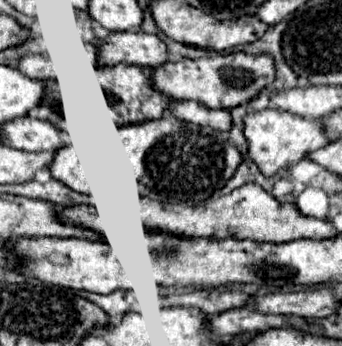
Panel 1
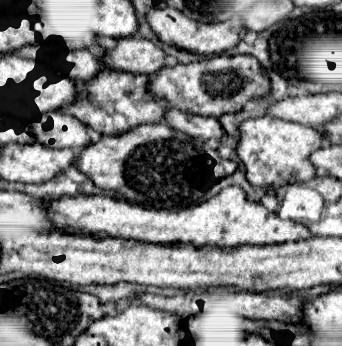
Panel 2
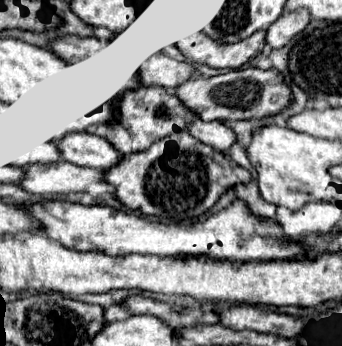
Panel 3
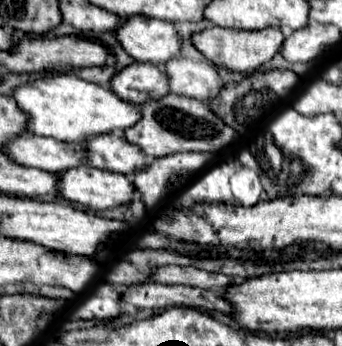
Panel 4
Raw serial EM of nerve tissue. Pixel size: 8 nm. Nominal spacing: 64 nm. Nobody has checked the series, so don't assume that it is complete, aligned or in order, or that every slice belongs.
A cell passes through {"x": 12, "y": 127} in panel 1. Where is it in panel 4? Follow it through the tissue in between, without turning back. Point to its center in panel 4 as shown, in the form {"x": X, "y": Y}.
{"x": 106, "y": 152}

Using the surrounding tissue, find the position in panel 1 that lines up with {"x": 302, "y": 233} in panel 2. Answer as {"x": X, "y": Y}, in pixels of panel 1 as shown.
{"x": 315, "y": 229}

